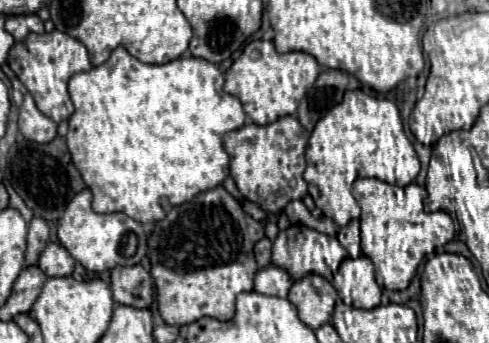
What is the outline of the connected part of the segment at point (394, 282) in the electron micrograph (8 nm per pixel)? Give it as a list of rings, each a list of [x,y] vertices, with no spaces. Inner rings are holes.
[[[360,177],[354,181],[352,193],[362,209],[362,253],[372,259],[376,281],[384,289],[404,291],[426,253],[432,253],[436,247],[442,247],[454,239],[454,221],[448,213],[424,211],[423,201],[427,196],[425,187],[411,183],[401,188],[388,185],[380,179]]]

